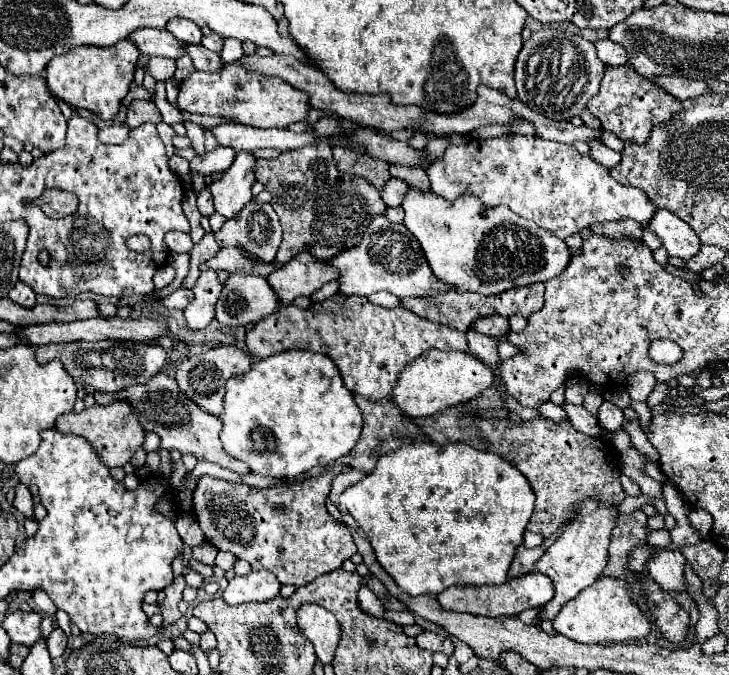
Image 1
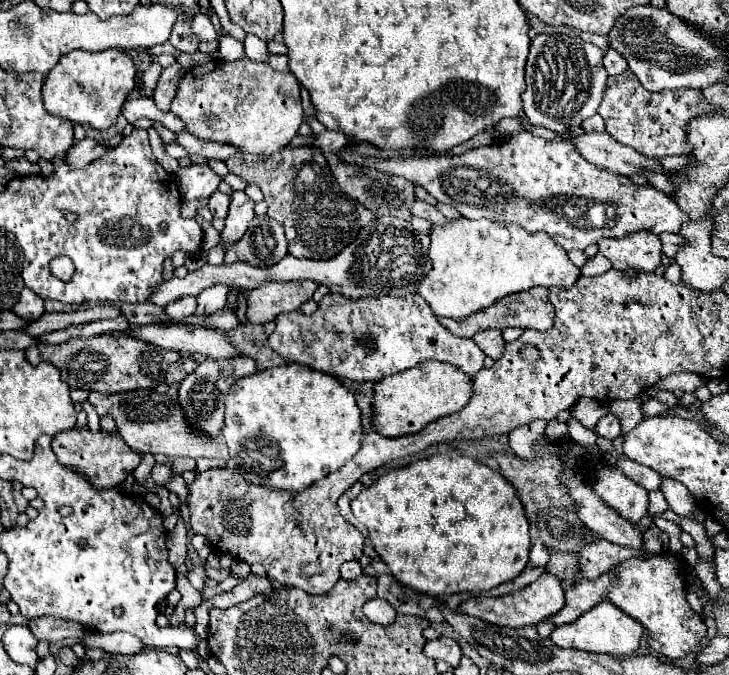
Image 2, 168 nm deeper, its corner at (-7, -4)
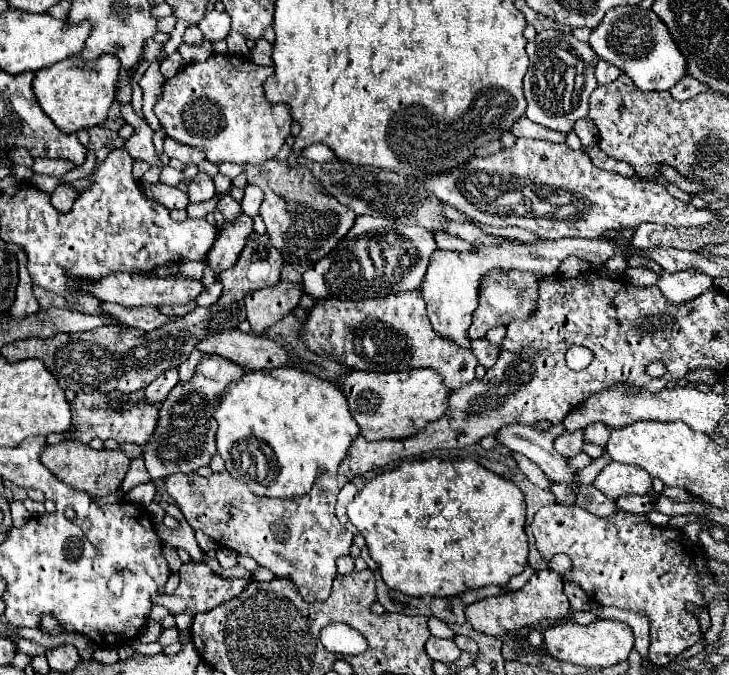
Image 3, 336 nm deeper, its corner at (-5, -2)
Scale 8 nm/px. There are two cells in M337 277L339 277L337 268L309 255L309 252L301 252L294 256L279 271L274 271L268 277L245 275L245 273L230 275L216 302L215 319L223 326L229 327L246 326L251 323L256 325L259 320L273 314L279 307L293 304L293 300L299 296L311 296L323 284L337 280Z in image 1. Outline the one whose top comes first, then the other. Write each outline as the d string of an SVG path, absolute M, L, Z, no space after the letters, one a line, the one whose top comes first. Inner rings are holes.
M301 252L285 263L279 271L269 275L267 282L273 293L276 293L279 307L284 307L293 304L293 300L299 296L311 296L323 284L337 280L337 277L337 268L309 255L309 252Z
M239 273L230 275L227 279L215 307L215 319L223 326L246 326L246 324L251 323L256 325L259 320L278 310L278 298L268 284L267 277Z

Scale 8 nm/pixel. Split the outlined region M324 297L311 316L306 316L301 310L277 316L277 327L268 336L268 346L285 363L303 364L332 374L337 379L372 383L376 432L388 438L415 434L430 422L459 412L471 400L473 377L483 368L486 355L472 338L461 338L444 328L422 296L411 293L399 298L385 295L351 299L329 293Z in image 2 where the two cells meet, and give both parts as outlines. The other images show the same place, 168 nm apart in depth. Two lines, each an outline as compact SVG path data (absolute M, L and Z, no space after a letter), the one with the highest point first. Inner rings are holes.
M329 293L324 297L318 302L319 306L311 316L306 316L301 310L295 310L275 318L277 327L273 334L268 336L268 346L283 358L285 363L303 364L311 369L332 374L337 379L370 382L372 385L426 360L453 364L464 374L472 377L483 368L486 355L475 341L472 338L456 336L444 328L437 321L427 302L416 293L399 298L385 295L351 299L338 293Z
M426 360L404 372L383 378L374 385L373 425L375 431L383 436L388 436L388 438L420 432L430 422L459 412L460 409L464 408L468 400L472 398L472 385L472 376L464 374L459 367L455 367L453 364L438 362L437 360Z

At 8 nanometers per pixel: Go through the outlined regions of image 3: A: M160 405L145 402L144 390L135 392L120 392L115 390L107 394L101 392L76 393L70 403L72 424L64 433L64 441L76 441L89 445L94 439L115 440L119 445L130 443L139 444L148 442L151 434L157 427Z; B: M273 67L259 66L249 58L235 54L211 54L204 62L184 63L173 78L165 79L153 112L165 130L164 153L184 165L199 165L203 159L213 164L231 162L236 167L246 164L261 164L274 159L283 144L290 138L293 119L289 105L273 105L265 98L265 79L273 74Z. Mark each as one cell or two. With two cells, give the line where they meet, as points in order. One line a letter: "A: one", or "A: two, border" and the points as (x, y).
A: one
B: two, border (166, 137), (168, 136), (177, 142), (199, 148), (205, 157)

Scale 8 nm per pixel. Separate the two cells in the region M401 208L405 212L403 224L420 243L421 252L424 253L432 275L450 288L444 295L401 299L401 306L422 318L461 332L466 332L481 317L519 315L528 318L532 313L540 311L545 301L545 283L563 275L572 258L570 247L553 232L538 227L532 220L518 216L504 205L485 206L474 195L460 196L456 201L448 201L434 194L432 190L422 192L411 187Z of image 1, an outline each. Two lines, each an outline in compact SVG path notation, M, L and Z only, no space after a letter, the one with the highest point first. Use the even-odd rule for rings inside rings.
M411 187L401 208L405 212L403 224L420 243L421 252L424 253L432 275L454 293L472 292L491 296L512 288L546 283L563 275L572 258L570 247L553 232L538 227L532 220L518 216L504 205L485 206L474 195L460 196L456 201L448 201L434 194L432 190L422 192Z
M537 283L531 286L512 288L506 292L491 296L477 295L477 293L472 292L454 293L450 290L444 295L433 297L408 297L401 299L401 306L415 312L418 316L422 316L422 318L438 322L438 324L442 324L443 326L450 326L461 332L466 332L471 327L471 324L481 317L519 315L528 318L532 313L536 313L543 308L544 295L545 283Z

